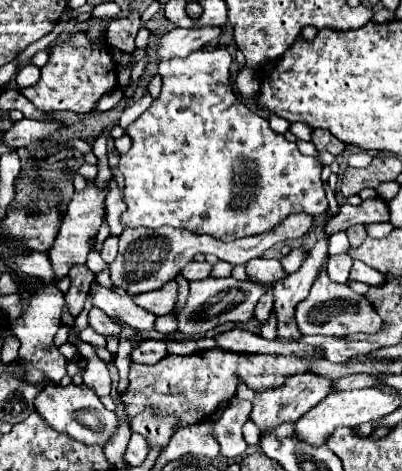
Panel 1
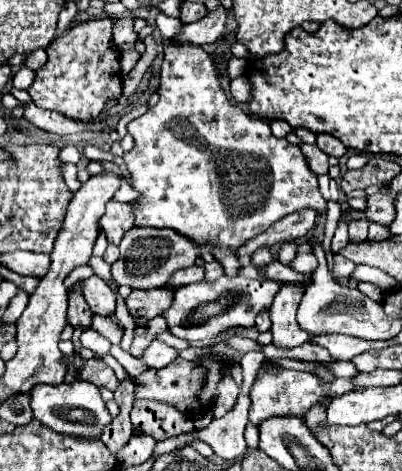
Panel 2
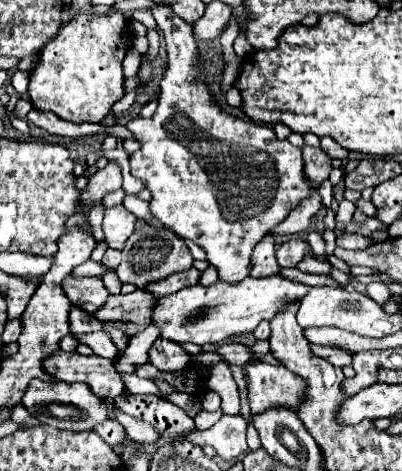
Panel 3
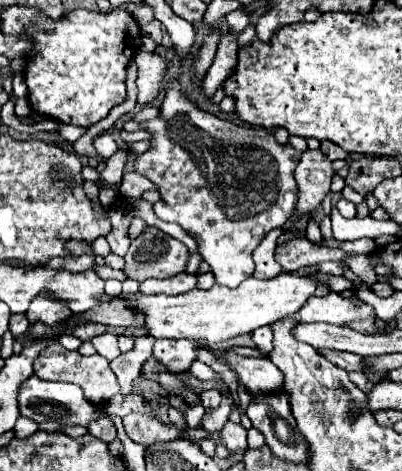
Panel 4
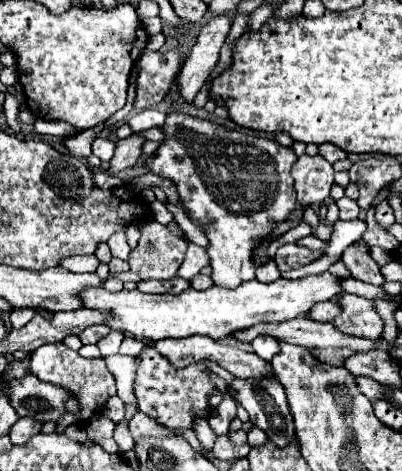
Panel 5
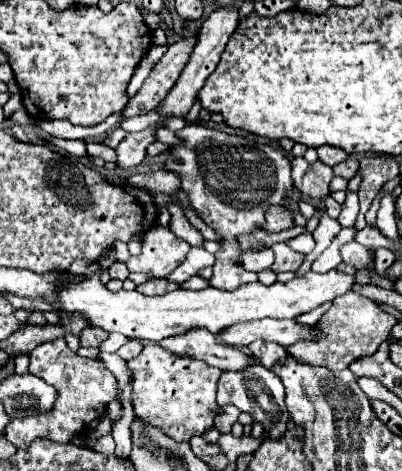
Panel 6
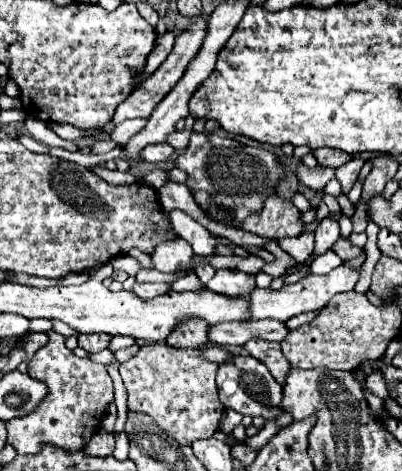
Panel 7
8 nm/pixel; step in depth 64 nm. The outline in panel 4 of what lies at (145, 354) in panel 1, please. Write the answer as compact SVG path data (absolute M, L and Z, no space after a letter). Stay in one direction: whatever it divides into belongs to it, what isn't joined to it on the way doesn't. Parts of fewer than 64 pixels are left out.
M156 340L154 356L170 372L186 372L190 364L196 360L198 348L210 350L208 344L200 344L198 340Z

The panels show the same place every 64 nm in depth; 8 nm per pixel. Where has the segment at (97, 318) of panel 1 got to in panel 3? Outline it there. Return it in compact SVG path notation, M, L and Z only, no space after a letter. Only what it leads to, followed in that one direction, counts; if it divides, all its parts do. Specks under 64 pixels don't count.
M104 324L104 328L106 328L106 332L112 336L114 344L116 344L120 350L126 350L126 346L128 346L128 338L126 338L124 330L122 330L118 324Z

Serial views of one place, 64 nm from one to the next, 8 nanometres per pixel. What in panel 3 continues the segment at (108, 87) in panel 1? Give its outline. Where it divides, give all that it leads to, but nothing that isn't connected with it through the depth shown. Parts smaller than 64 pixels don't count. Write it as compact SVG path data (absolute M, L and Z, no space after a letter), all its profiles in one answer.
M122 12L76 14L38 52L38 62L30 72L32 106L76 124L102 122L112 104L124 96L122 60L130 48L132 28Z

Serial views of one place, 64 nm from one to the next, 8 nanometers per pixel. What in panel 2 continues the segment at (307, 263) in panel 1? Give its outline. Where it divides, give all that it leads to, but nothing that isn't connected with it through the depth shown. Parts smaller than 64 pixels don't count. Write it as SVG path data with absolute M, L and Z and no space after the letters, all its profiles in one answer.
M284 284L274 298L270 320L272 320L272 344L276 348L296 348L308 342L308 332L304 332L296 322L296 310L304 296L306 286Z

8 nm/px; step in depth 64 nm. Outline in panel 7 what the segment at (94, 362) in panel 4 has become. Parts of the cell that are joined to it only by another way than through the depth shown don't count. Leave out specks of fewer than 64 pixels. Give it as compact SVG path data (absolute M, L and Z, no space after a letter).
M30 320L30 331L46 333L50 338L28 364L28 376L44 382L48 386L48 396L32 414L6 422L8 444L16 450L16 454L40 454L44 444L52 444L66 452L78 452L96 434L102 424L106 404L114 400L112 378L104 364L96 364L90 358L76 358L74 352L64 346L64 336L54 332L50 320Z

